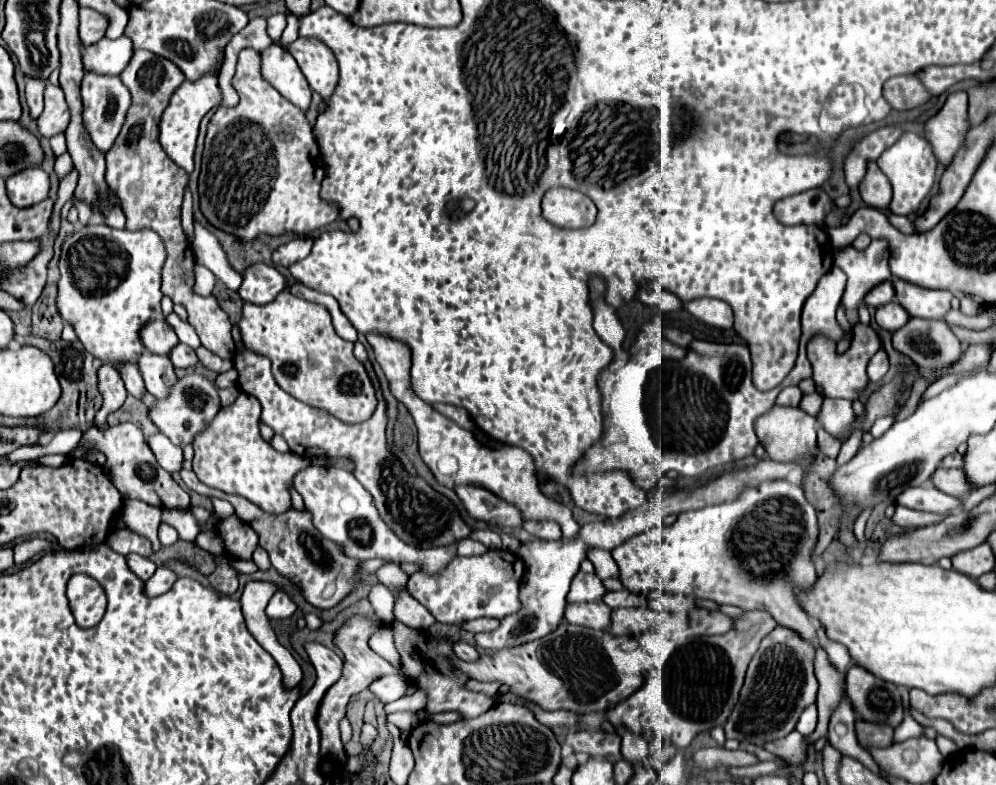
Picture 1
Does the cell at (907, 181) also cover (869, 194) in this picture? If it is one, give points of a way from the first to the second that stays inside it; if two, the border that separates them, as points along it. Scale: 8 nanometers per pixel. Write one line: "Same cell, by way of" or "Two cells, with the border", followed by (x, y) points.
Two cells, with the border (875, 162), (875, 165), (878, 165), (878, 168), (891, 182), (893, 196), (889, 212)

